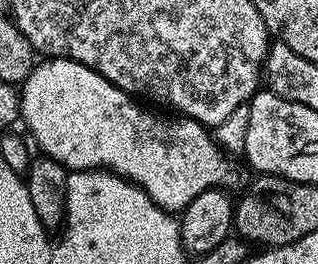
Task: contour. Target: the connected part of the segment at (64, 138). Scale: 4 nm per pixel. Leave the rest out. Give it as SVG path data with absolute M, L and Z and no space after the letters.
M47 58L42 62L36 63L35 69L27 75L26 80L21 85L21 95L19 98L19 106L21 109L21 120L31 131L30 139L37 145L38 151L44 156L51 156L57 162L61 162L69 170L108 170L118 173L126 180L132 180L139 188L143 188L150 196L155 204L161 206L166 212L172 214L182 213L183 209L189 206L189 202L193 202L193 198L197 198L197 194L201 194L210 188L222 188L224 190L234 189L234 184L239 180L239 172L235 169L235 164L230 155L227 155L216 144L209 133L208 125L199 123L198 120L191 120L188 116L180 116L178 114L163 114L167 116L158 116L155 112L146 112L142 108L144 105L140 103L136 97L130 92L122 92L113 82L109 82L100 72L95 72L89 66L85 66L76 60L64 60L62 58Z

